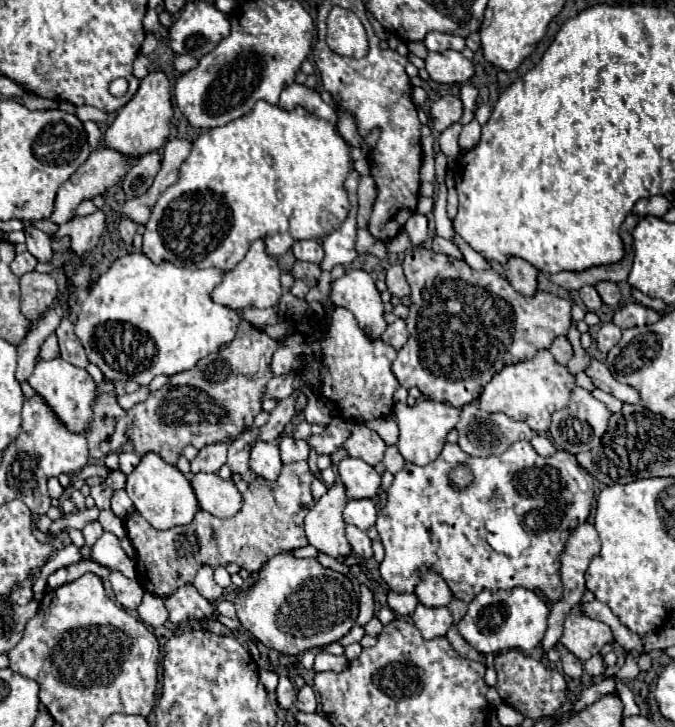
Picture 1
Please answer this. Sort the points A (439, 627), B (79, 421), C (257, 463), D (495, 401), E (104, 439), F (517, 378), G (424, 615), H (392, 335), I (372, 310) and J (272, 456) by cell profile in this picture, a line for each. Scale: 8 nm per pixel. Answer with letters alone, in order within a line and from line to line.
A G
B
C J
D F
E
H
I

